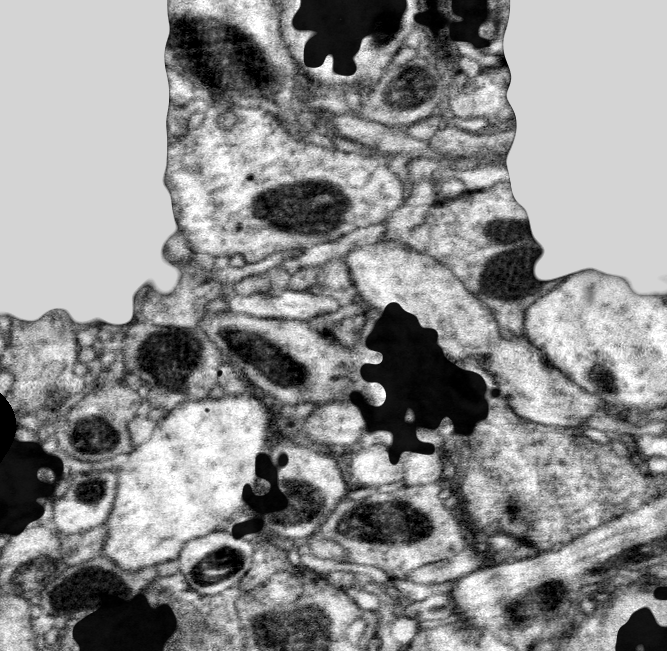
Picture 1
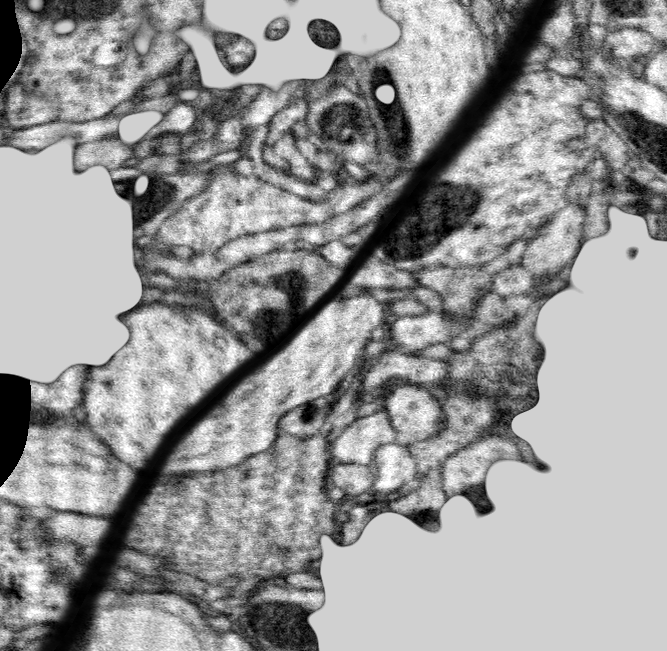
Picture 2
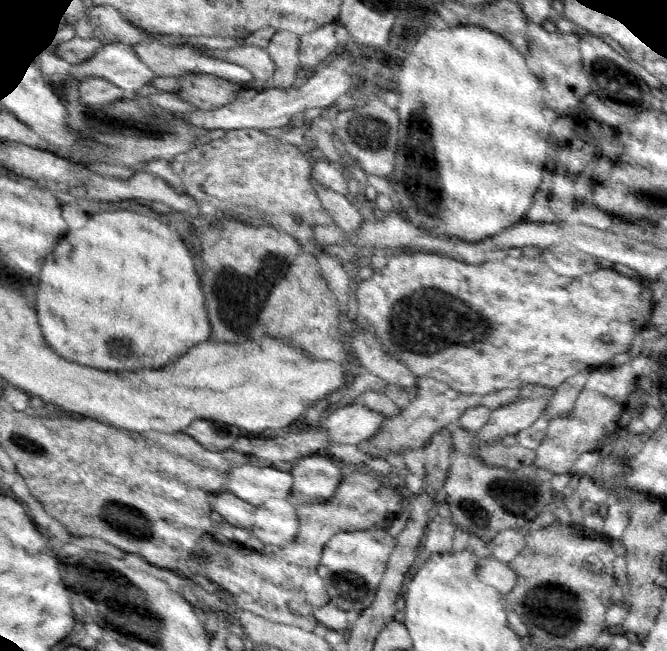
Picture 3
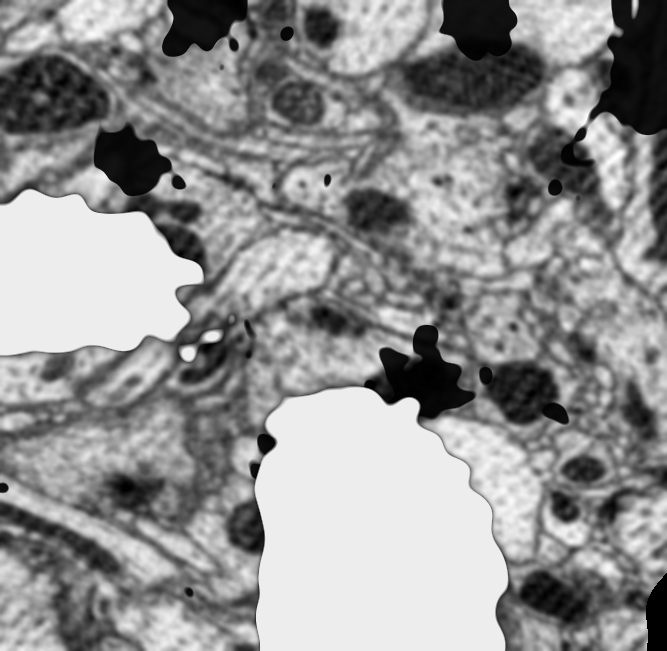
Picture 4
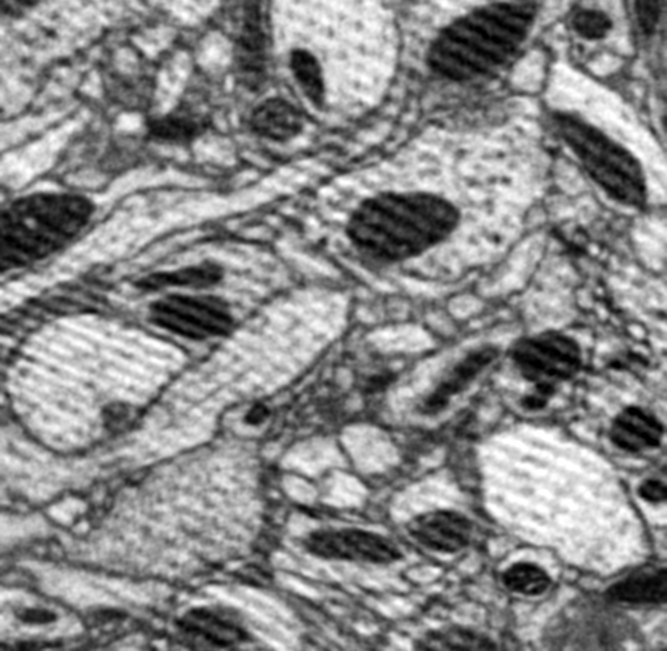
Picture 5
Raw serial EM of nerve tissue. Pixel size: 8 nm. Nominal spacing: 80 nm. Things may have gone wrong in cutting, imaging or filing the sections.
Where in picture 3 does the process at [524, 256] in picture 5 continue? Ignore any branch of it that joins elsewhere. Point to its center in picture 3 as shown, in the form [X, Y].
[511, 419]

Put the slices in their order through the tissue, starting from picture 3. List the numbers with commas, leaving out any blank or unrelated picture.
3, 2, 5, 1, 4

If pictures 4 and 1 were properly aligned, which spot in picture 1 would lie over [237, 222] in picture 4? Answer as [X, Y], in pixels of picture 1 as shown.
[450, 239]

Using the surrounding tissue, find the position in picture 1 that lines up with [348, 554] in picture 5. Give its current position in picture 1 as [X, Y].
[382, 531]

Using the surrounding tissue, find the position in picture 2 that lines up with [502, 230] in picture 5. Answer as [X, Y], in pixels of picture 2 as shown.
[540, 200]

